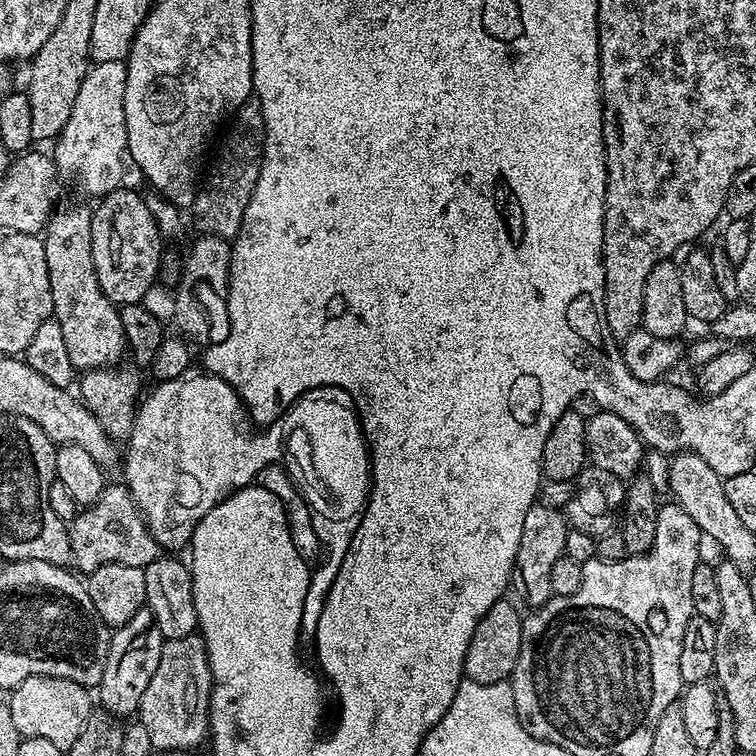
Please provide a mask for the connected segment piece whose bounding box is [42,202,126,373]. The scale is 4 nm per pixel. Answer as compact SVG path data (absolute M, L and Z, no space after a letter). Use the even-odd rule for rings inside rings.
M57 203L42 239L46 250L46 268L50 270L50 292L52 294L52 316L62 326L62 339L66 342L66 351L70 353L70 362L81 373L91 372L94 368L110 368L121 363L126 356L124 331L120 321L120 308L102 294L98 286L98 274L94 266L94 246L92 245L91 207L84 204Z

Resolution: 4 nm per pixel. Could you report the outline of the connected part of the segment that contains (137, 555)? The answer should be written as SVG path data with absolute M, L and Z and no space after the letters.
M109 483L102 490L98 502L77 511L76 519L71 521L68 529L72 547L71 563L77 564L75 567L81 573L91 574L100 566L107 564L143 569L162 555L160 544L150 534L144 515L140 513L140 507L134 502L127 483L119 483Z

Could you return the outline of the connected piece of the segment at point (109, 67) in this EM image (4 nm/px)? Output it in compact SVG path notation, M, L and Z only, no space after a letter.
M115 60L114 62L102 62L101 64L93 63L88 69L86 78L82 82L82 90L78 90L78 98L74 98L74 110L70 110L70 122L66 122L66 126L60 131L60 135L54 141L54 159L56 162L56 170L61 177L73 180L78 187L84 188L85 192L95 198L103 198L116 191L125 183L124 180L124 160L126 164L126 157L128 156L128 139L126 138L126 74L128 73L128 66L125 61Z

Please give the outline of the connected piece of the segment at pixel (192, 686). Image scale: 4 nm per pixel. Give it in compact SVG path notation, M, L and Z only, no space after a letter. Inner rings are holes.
M193 634L165 640L158 670L142 694L138 723L146 726L153 749L159 752L184 752L209 739L208 711L212 698L212 670L204 638Z

